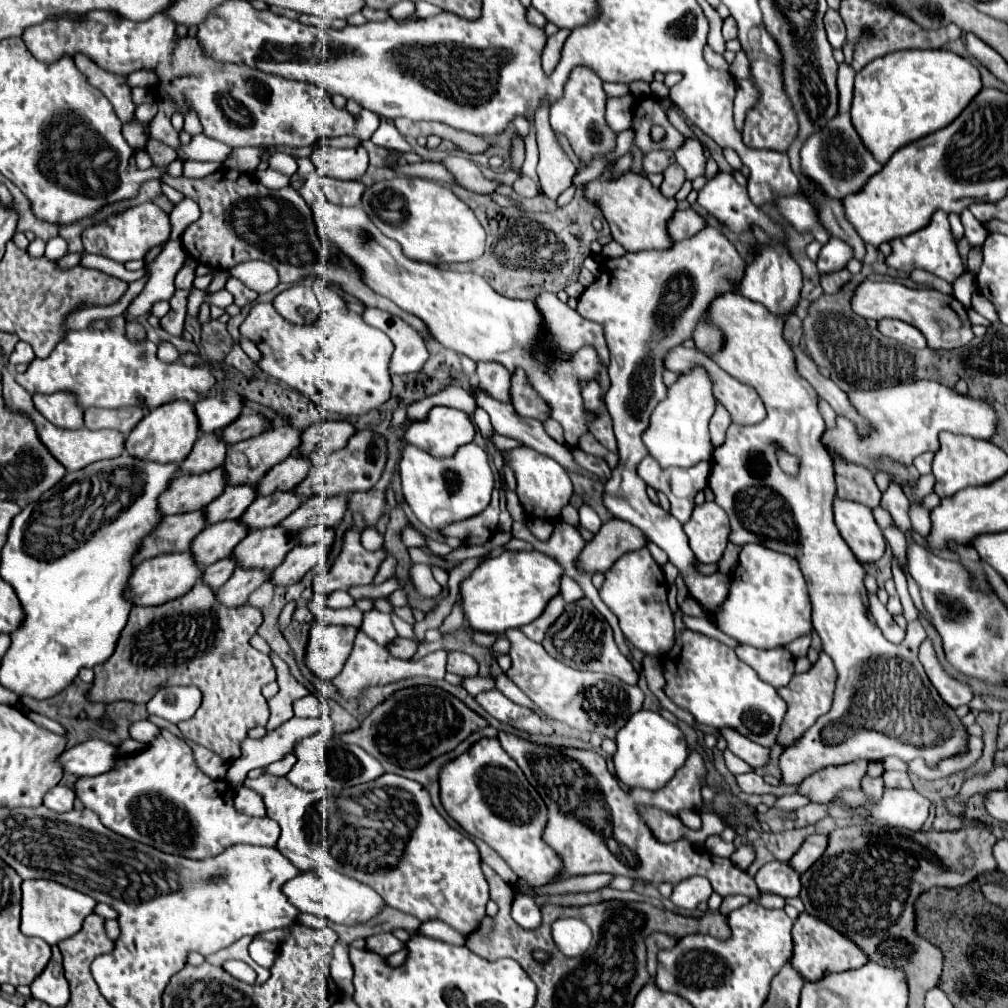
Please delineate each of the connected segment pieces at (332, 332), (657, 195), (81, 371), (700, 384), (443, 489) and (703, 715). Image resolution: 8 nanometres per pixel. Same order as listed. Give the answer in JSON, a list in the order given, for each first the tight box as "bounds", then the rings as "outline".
[{"bounds":[240,283,394,417],"outline":[[[314,283],[314,291],[320,299],[322,313],[312,325],[304,325],[304,327],[290,325],[276,312],[272,303],[256,303],[252,306],[246,321],[240,325],[240,333],[242,337],[254,341],[256,347],[262,351],[264,357],[258,363],[258,367],[266,375],[272,375],[288,383],[292,389],[298,389],[302,395],[310,397],[316,405],[332,413],[340,413],[342,417],[366,415],[390,399],[392,380],[388,373],[388,363],[394,350],[392,341],[386,337],[386,333],[366,325],[362,317],[358,313],[352,313],[346,307],[344,299],[324,283]]]},{"bounds":[584,163,676,251],"outline":[[[608,163],[604,173],[584,185],[584,197],[594,203],[606,217],[612,237],[626,251],[642,251],[642,249],[668,249],[672,245],[666,233],[666,221],[676,211],[676,201],[666,199],[660,189],[654,189],[652,183],[632,171],[624,171],[614,175],[614,165]]]},{"bounds":[16,315,218,411],"outline":[[[120,315],[120,317],[108,319],[106,329],[98,329],[94,323],[90,323],[86,329],[70,331],[54,347],[54,353],[50,353],[50,357],[46,357],[46,359],[36,357],[34,361],[30,361],[28,369],[24,373],[16,375],[16,383],[22,385],[30,395],[36,395],[36,393],[52,395],[52,393],[60,393],[60,391],[76,393],[76,401],[82,409],[88,409],[88,407],[118,409],[118,407],[142,405],[146,411],[150,411],[150,409],[160,407],[164,403],[170,403],[176,399],[186,399],[186,395],[192,395],[192,393],[198,395],[200,399],[218,393],[218,383],[210,371],[200,369],[200,367],[186,367],[180,361],[164,363],[156,357],[156,351],[158,351],[156,343],[152,343],[148,339],[130,339],[126,335],[126,321]]]},{"bounds":[642,369,714,467],"outline":[[[694,369],[688,375],[680,375],[680,379],[668,387],[668,397],[654,409],[650,417],[648,429],[642,433],[642,441],[648,449],[648,455],[662,465],[668,467],[694,467],[702,459],[710,459],[712,443],[708,433],[708,421],[714,413],[714,397],[712,383],[704,369]]]},{"bounds":[400,443,494,531],"outline":[[[476,443],[462,445],[450,459],[434,459],[426,451],[408,445],[402,451],[400,477],[406,503],[420,523],[432,531],[440,531],[454,521],[482,513],[482,509],[490,503],[490,493],[494,489],[494,475],[488,465],[488,455]]]},{"bounds":[662,629,786,747],"outline":[[[686,629],[676,637],[674,647],[662,657],[662,661],[664,661],[664,669],[666,669],[666,673],[664,673],[666,695],[678,707],[690,711],[698,723],[712,725],[718,729],[734,729],[734,731],[746,735],[748,739],[752,739],[764,747],[772,747],[776,743],[776,737],[780,733],[780,725],[782,725],[784,715],[786,715],[786,703],[770,683],[758,679],[756,671],[750,669],[750,665],[746,665],[744,661],[740,661],[736,657],[734,649],[730,649],[724,643],[710,639],[702,633]]]}]

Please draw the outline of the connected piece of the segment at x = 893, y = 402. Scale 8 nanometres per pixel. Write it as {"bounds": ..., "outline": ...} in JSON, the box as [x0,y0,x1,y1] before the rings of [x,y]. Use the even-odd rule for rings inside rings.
{"bounds":[822,381,996,469],"outline":[[[912,381],[912,383],[898,383],[890,387],[882,387],[876,391],[850,391],[850,405],[858,411],[858,415],[866,417],[870,429],[860,433],[858,425],[848,421],[848,417],[838,415],[836,427],[826,429],[822,435],[822,445],[832,459],[846,457],[846,461],[854,461],[858,465],[866,465],[866,469],[874,469],[874,461],[882,457],[890,457],[900,465],[910,467],[912,461],[926,453],[938,451],[938,433],[950,431],[956,435],[970,435],[976,439],[990,439],[996,431],[996,415],[992,407],[984,401],[976,401],[956,391],[936,383],[936,381]]]}

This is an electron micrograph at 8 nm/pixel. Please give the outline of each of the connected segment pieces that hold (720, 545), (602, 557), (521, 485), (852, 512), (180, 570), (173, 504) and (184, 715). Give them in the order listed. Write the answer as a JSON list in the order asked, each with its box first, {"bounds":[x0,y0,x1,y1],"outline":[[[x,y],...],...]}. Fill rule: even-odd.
[{"bounds":[684,501,728,563],"outline":[[[714,501],[696,505],[690,521],[684,523],[684,533],[688,535],[690,549],[698,561],[718,563],[728,543],[728,515]]]},{"bounds":[576,519,646,575],"outline":[[[612,519],[584,545],[576,559],[576,569],[588,575],[604,573],[618,557],[644,545],[646,537],[638,527],[622,519]]]},{"bounds":[502,445,574,519],"outline":[[[520,445],[514,449],[508,449],[502,453],[504,463],[514,471],[516,477],[516,495],[524,507],[524,511],[530,517],[544,517],[544,519],[556,519],[560,515],[560,509],[570,501],[574,489],[568,473],[558,465],[552,457],[544,457],[542,453]]]},{"bounds":[834,499,887,563],"outline":[[[834,499],[834,519],[840,535],[862,563],[874,563],[883,556],[887,541],[876,525],[872,511],[856,501]]]},{"bounds":[124,553,202,607],"outline":[[[168,553],[168,555],[158,555],[154,559],[146,559],[142,561],[138,567],[134,567],[134,571],[130,573],[128,585],[124,589],[124,597],[132,603],[132,605],[146,605],[146,607],[154,607],[154,605],[162,605],[166,601],[172,601],[176,597],[182,597],[184,593],[188,593],[194,583],[202,577],[202,569],[200,565],[190,557],[190,553]]]},{"bounds":[158,467,226,517],"outline":[[[222,467],[210,473],[202,473],[202,475],[180,473],[170,481],[168,489],[158,497],[158,511],[166,517],[174,513],[188,513],[194,509],[204,509],[224,489],[226,485],[224,485]]]},{"bounds":[148,687,202,723],"outline":[[[162,687],[148,703],[148,714],[166,719],[168,723],[180,723],[190,719],[200,707],[202,693],[196,687]]]}]

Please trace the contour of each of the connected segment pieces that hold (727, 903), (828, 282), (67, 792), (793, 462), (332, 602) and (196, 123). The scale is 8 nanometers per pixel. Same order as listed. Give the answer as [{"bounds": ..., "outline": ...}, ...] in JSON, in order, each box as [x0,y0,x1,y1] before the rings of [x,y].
[{"bounds":[720,895,748,915],"outline":[[[730,895],[730,897],[726,897],[726,899],[722,901],[722,905],[720,905],[720,913],[722,913],[722,915],[728,915],[730,911],[742,907],[746,901],[748,901],[748,899],[742,897],[742,895]]]},{"bounds":[820,269,852,295],"outline":[[[842,269],[842,271],[838,271],[838,273],[822,275],[822,277],[820,277],[820,285],[822,285],[822,289],[824,289],[826,295],[834,295],[834,293],[838,293],[838,289],[842,289],[850,279],[852,279],[850,271],[848,271],[848,269]]]},{"bounds":[44,785,74,811],"outline":[[[56,785],[52,787],[46,795],[44,795],[44,805],[52,811],[70,811],[74,807],[74,791],[70,787],[64,787],[64,785]]]},{"bounds":[778,449,798,473],"outline":[[[778,449],[778,465],[784,473],[798,473],[798,457],[790,457],[790,453],[786,453],[784,449]]]},{"bounds":[328,591,354,609],"outline":[[[334,591],[330,597],[328,597],[328,605],[334,607],[334,609],[340,609],[340,607],[350,607],[354,605],[354,599],[348,591]]]},{"bounds":[183,107,202,136],"outline":[[[188,107],[188,111],[186,111],[186,117],[184,117],[183,129],[186,129],[186,131],[188,131],[191,136],[202,133],[202,125],[200,125],[200,119],[198,119],[196,111],[194,111],[194,109],[190,109],[190,107]]]}]

